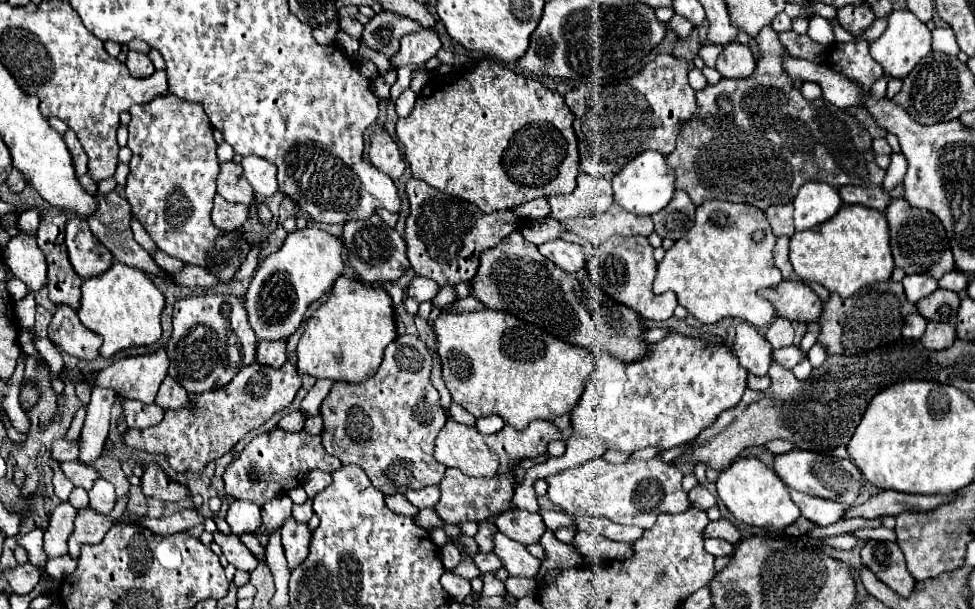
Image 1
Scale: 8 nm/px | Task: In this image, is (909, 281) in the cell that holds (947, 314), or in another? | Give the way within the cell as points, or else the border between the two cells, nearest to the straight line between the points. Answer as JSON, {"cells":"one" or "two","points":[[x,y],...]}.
{"cells":"two","points":[[916,304],[920,299],[931,295],[939,288]]}

